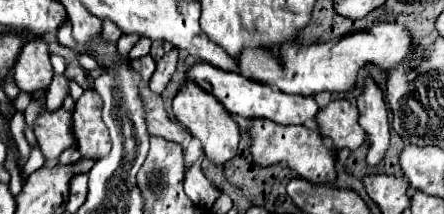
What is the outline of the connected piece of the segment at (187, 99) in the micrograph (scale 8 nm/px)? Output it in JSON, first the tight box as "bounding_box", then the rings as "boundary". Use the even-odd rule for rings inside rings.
{"bounding_box":[174,82,240,164],"boundary":[[[184,82],[174,98],[174,114],[176,118],[192,132],[202,142],[202,148],[210,160],[216,164],[228,162],[236,150],[238,150],[238,140],[240,140],[240,128],[234,122],[232,114],[214,98],[210,96],[204,88],[198,88],[194,82]]]}

